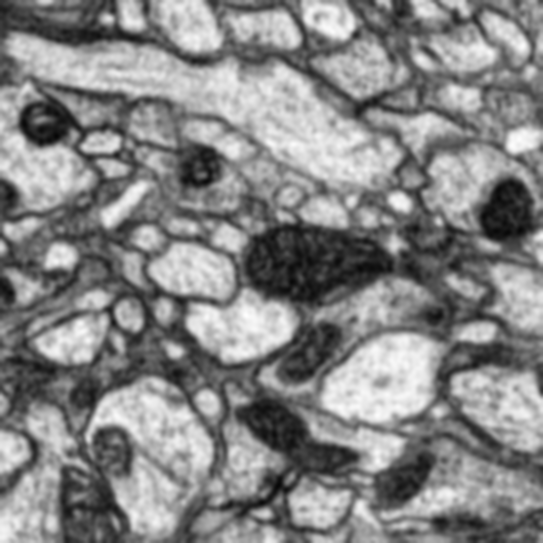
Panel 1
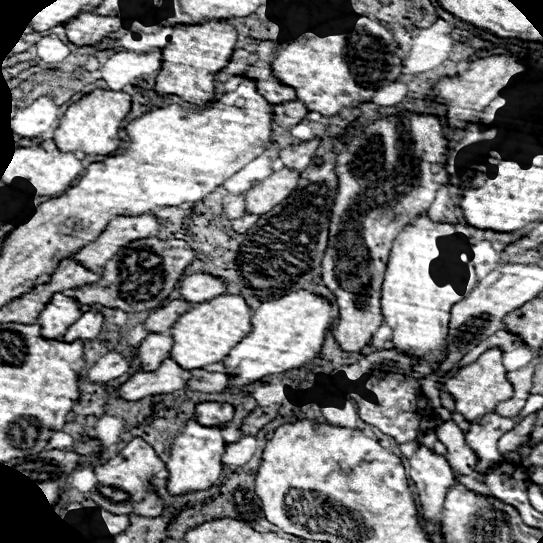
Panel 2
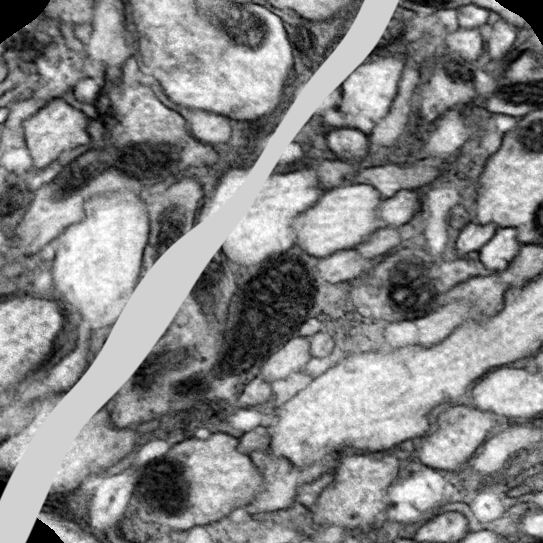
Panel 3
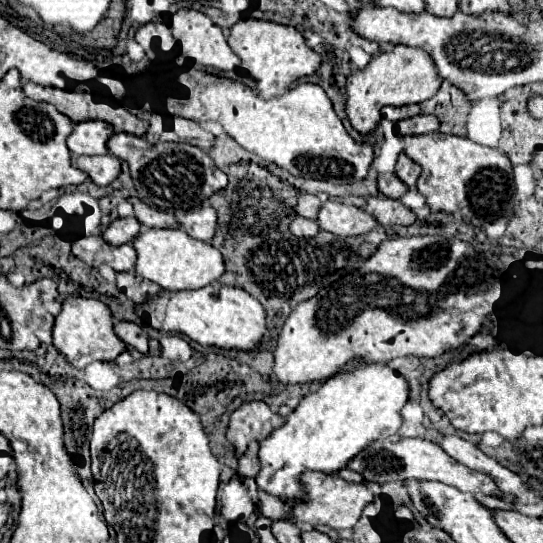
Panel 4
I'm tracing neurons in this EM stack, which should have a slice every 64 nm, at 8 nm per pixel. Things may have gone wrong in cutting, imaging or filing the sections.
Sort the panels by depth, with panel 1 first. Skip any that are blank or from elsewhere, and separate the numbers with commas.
1, 3, 2, 4

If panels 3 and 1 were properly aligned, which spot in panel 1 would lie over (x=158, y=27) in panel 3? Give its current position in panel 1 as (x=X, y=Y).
(x=174, y=511)

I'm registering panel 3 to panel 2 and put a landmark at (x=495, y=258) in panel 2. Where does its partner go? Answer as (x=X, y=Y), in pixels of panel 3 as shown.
(x=33, y=265)

